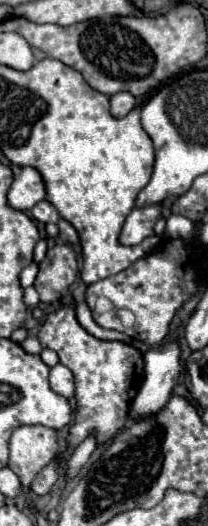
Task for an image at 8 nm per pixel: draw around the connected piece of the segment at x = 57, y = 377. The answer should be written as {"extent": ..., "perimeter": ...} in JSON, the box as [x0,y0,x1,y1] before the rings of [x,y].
{"extent":[50,364,74,398],"perimeter":[[[62,364],[50,368],[50,388],[64,398],[72,398],[74,396],[74,376],[72,376],[72,372]]]}

